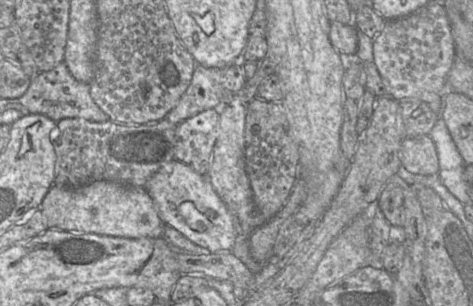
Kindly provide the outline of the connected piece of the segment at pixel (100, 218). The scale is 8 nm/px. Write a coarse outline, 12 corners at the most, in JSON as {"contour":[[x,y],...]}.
{"contour":[[53,185],[47,228],[163,237],[145,188]]}

